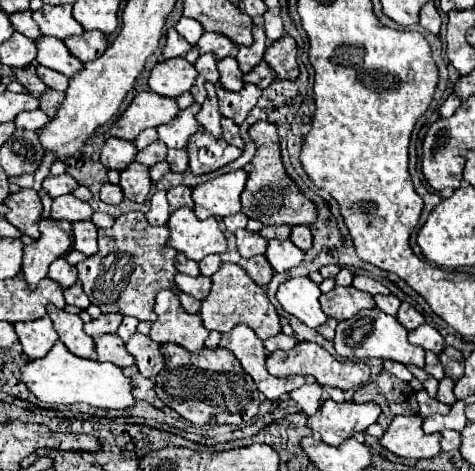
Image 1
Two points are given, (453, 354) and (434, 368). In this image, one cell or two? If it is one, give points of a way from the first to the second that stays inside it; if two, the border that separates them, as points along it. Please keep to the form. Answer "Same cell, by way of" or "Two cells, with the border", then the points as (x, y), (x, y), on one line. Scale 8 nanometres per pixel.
Two cells, with the border (439, 355), (439, 360), (443, 365), (446, 377)

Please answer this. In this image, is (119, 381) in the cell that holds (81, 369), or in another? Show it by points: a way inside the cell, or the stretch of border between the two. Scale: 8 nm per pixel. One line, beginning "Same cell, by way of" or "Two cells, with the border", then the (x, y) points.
Same cell, by way of (98, 382)

